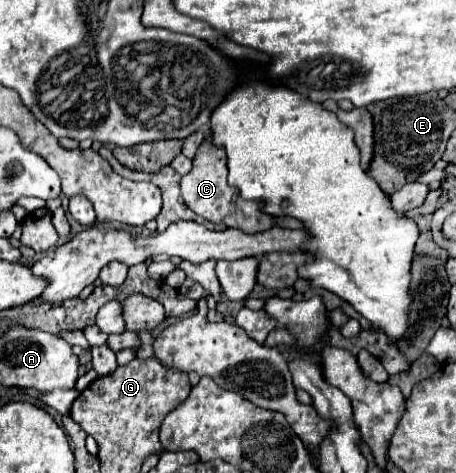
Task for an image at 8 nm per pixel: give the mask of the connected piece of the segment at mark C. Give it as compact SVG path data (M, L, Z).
M203 142L197 150L197 156L193 160L193 170L191 174L181 178L181 192L183 198L187 200L187 206L201 218L213 222L213 224L223 224L227 228L239 228L245 234L255 234L263 232L273 226L273 218L261 212L259 202L247 202L239 196L239 190L227 184L227 160L225 152L221 148L215 148L211 142Z

